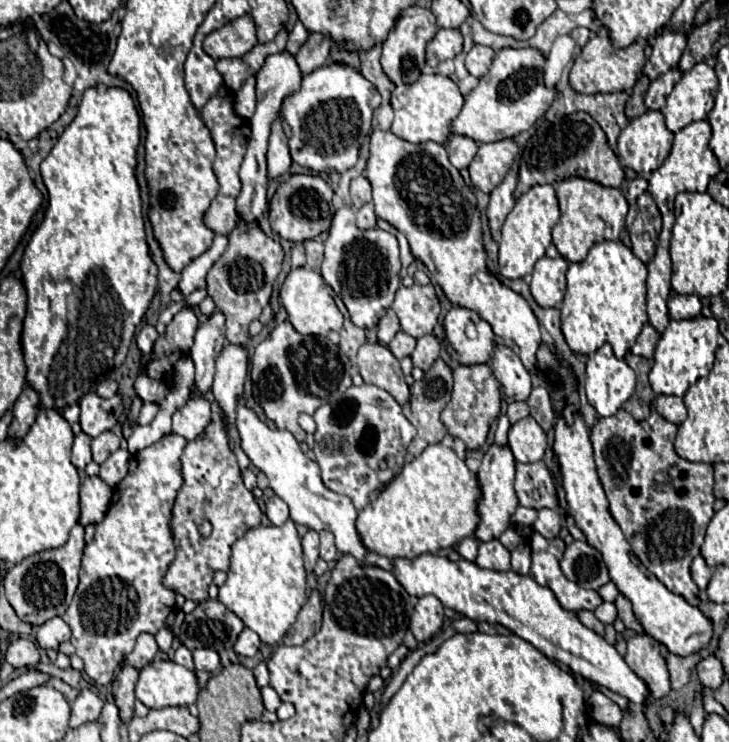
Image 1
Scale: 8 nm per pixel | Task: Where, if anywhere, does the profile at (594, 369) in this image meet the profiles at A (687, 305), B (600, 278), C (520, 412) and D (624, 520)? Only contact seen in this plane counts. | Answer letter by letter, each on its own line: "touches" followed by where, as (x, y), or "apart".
A: apart
B: touches (611, 348)
C: apart
D: touches (610, 415)

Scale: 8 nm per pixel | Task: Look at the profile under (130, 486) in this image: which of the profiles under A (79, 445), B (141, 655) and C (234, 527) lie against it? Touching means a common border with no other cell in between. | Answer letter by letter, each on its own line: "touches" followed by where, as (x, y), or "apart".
A: apart
B: touches (135, 641)
C: touches (169, 521)

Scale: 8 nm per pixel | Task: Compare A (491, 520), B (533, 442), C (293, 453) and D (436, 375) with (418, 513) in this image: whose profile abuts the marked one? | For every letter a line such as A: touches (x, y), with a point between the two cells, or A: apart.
A: touches (476, 503)
B: apart
C: touches (358, 533)
D: touches (426, 447)

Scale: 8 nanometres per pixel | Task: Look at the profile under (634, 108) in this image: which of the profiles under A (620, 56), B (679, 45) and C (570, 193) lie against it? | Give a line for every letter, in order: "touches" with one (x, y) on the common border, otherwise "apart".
A: touches (636, 80)
B: touches (647, 75)
C: apart

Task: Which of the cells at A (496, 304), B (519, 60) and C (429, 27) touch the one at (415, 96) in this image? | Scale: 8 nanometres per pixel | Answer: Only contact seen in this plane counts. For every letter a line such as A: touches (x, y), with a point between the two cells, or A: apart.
A: touches (413, 143)
B: touches (456, 116)
C: touches (412, 82)

